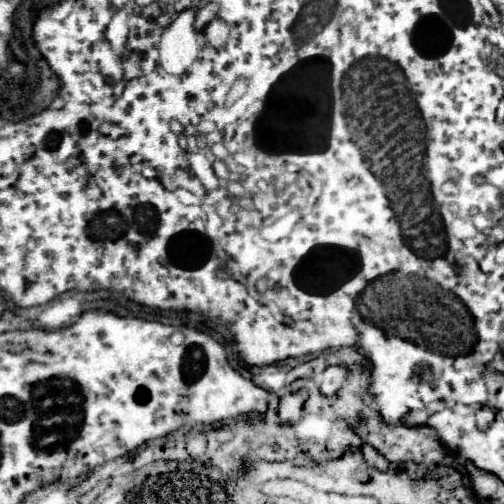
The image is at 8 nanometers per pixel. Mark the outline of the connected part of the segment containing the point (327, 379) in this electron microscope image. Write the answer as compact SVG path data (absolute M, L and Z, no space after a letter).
M336 366L336 368L324 370L320 376L320 394L322 396L334 396L340 390L344 378L346 378L346 368Z

